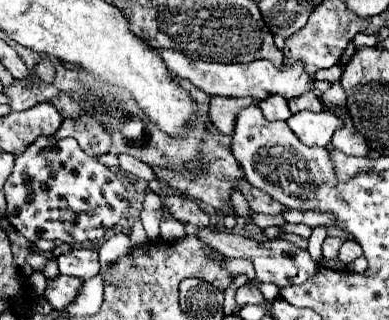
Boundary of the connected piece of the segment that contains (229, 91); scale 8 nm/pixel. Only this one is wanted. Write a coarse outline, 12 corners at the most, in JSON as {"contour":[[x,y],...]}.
{"contour":[[155,48],[167,70],[209,96],[285,100],[309,90],[301,64],[205,62]]}

